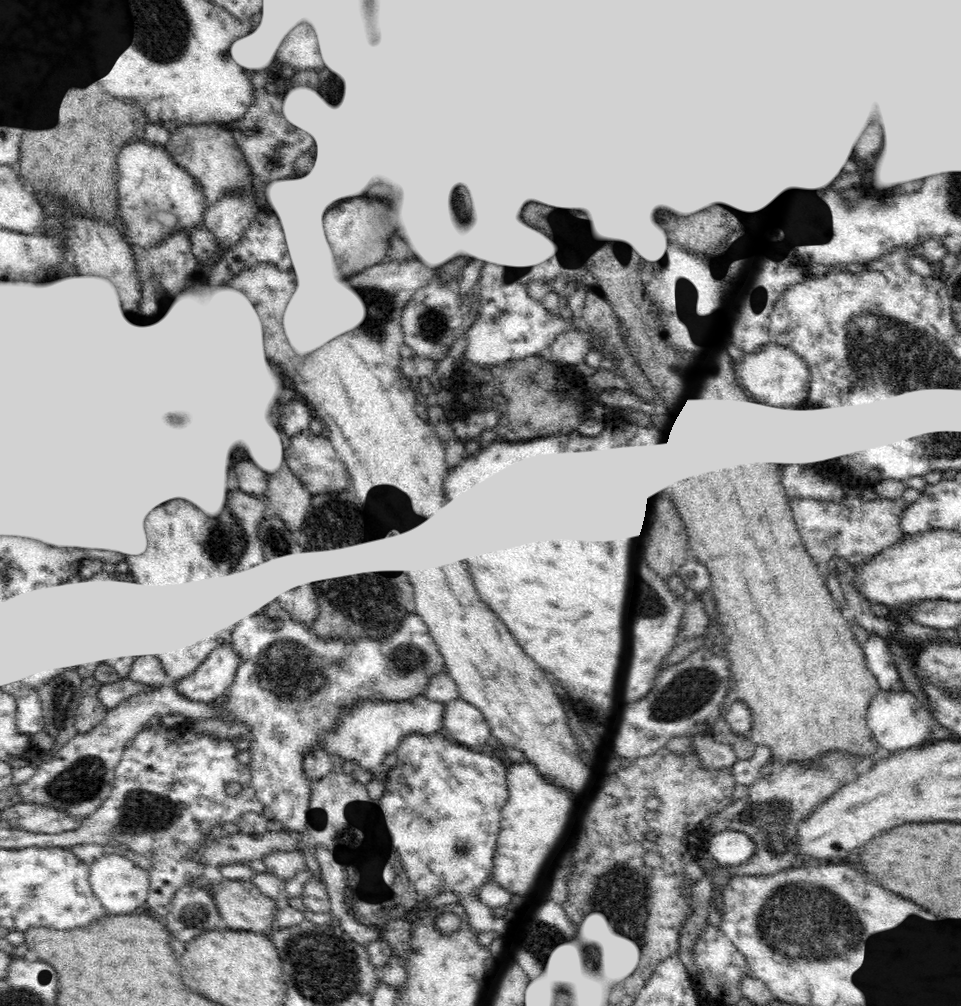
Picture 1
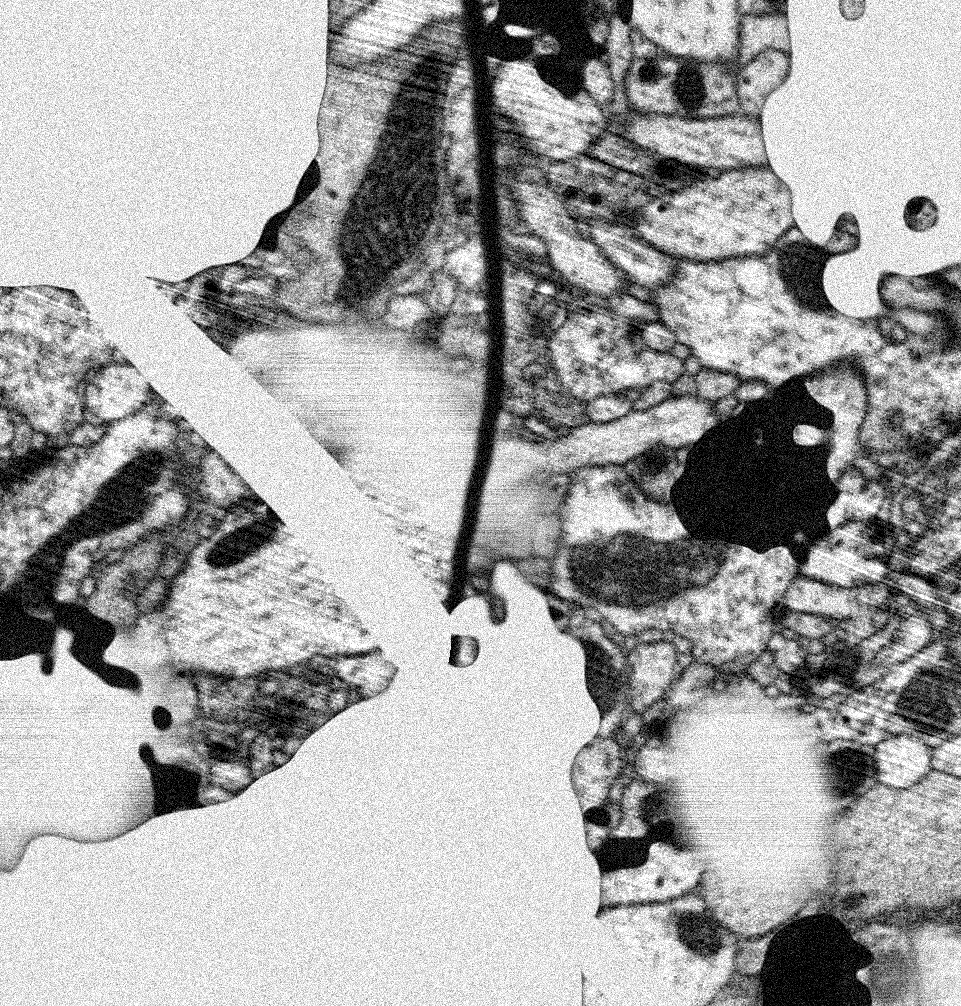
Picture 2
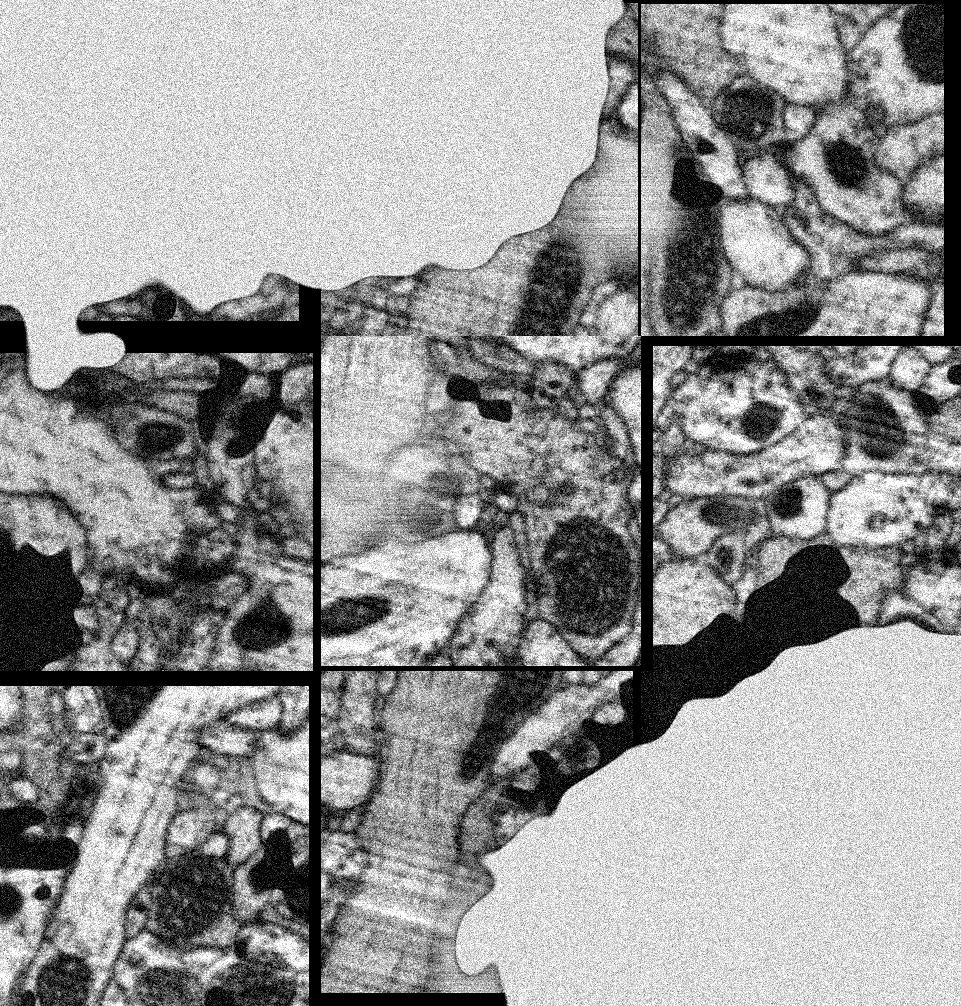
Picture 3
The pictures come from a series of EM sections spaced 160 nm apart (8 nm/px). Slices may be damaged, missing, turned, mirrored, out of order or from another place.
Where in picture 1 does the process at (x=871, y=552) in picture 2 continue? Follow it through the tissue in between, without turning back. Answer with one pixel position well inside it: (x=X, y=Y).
(x=146, y=671)

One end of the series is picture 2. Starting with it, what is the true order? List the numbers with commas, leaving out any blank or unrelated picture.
2, 3, 1

